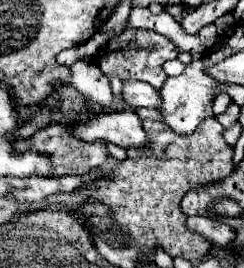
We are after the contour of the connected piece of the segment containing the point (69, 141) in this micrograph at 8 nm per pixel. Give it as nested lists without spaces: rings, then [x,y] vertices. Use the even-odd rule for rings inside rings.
[[[63,122],[49,124],[41,130],[37,130],[29,140],[19,140],[17,150],[37,150],[41,154],[53,156],[53,176],[61,174],[85,174],[91,168],[97,168],[107,162],[109,152],[107,152],[107,142],[81,142],[77,136],[71,134],[71,126]]]

